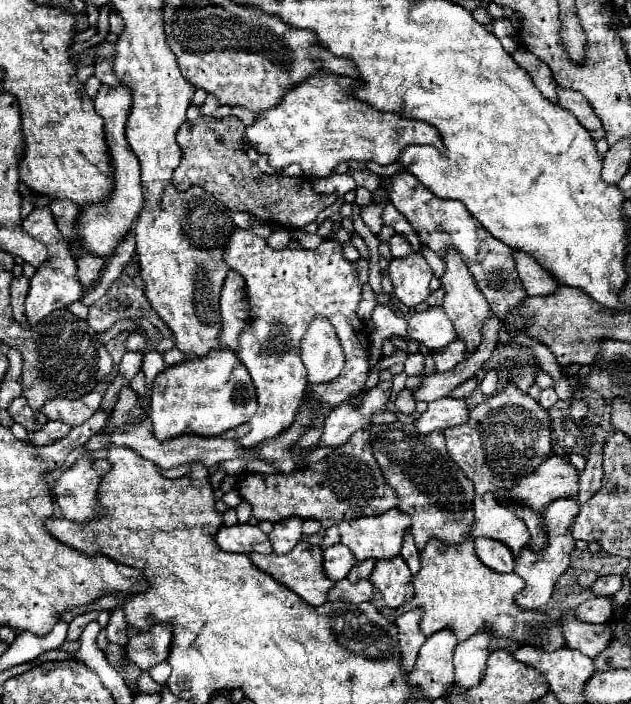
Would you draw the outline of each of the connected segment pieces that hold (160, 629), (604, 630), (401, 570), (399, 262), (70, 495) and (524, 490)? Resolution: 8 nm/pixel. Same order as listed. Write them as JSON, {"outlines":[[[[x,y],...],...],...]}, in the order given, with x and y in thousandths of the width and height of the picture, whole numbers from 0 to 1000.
{"outlines":[[[[242,889],[236,901],[204,906],[198,926],[204,940],[211,940],[220,952],[233,955],[246,949],[268,932],[268,889]]],[[[908,866],[889,872],[883,884],[889,886],[899,918],[911,920],[911,923],[918,923],[937,935],[943,935],[952,923],[959,923],[959,915],[965,915],[968,895],[962,886],[914,884],[914,875]]],[[[635,787],[597,795],[588,813],[588,827],[601,835],[616,864],[632,864],[648,849],[648,821],[651,813]]],[[[661,358],[642,366],[623,366],[616,375],[616,398],[623,401],[626,420],[642,435],[661,435],[677,426],[680,420],[680,398],[686,386],[674,366]]],[[[128,648],[94,682],[84,688],[90,716],[103,736],[138,741],[151,733],[157,676],[144,668],[144,648]]],[[[876,645],[826,690],[807,699],[807,713],[832,713],[848,724],[864,724],[883,707],[914,710],[918,668],[895,651]]]]}

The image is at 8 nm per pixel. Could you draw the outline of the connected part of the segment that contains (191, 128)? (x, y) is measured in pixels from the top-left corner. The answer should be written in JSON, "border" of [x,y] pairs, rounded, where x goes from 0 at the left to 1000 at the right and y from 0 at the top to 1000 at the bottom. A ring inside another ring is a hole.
{"border":[[[319,165],[309,176],[288,176],[279,192],[288,226],[274,244],[274,261],[284,270],[296,270],[303,261],[312,261],[331,276],[344,278],[344,284],[353,287],[363,298],[398,301],[410,313],[439,315],[455,327],[493,318],[512,295],[525,293],[534,284],[534,276],[509,276],[490,256],[477,250],[452,253],[417,247],[382,210],[385,185],[388,176],[372,165],[360,165],[350,170],[338,165]]]}

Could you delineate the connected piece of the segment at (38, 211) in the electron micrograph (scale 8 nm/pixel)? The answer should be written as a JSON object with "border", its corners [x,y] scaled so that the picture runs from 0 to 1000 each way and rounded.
{"border":[[[71,293],[71,295],[55,295],[40,313],[36,313],[36,327],[65,341],[68,347],[84,347],[84,344],[94,344],[100,335],[97,330],[90,327],[90,318],[87,318],[87,310],[81,304],[81,298]]]}

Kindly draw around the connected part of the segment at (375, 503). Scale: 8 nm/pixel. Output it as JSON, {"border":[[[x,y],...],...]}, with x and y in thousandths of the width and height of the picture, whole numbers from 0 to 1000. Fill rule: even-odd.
{"border":[[[566,611],[544,631],[528,636],[521,648],[502,659],[490,659],[461,673],[414,673],[382,670],[372,682],[376,702],[391,710],[407,739],[439,741],[445,736],[502,736],[512,750],[531,747],[544,736],[566,736],[585,730],[604,730],[629,722],[626,699],[610,688],[610,679],[591,651],[585,634],[585,614]]]}

